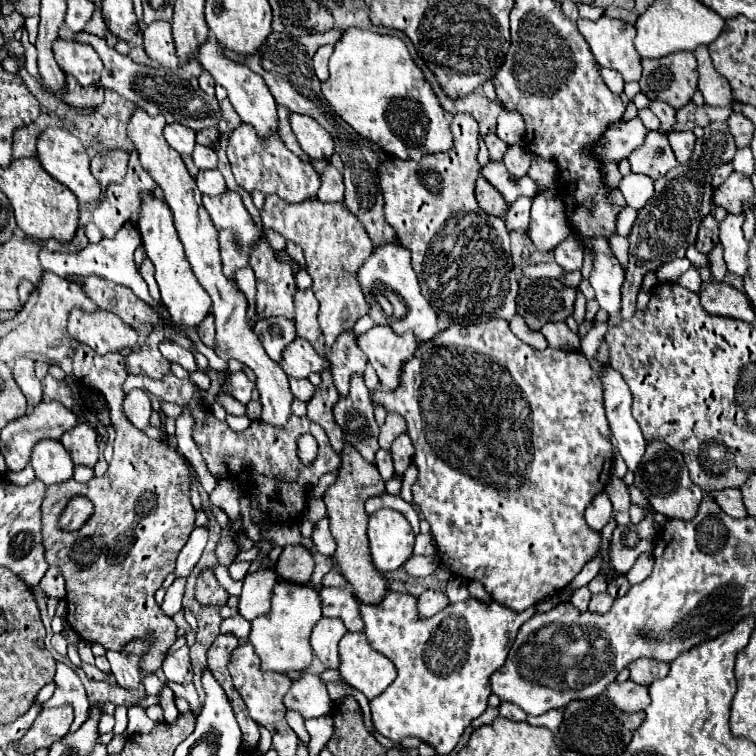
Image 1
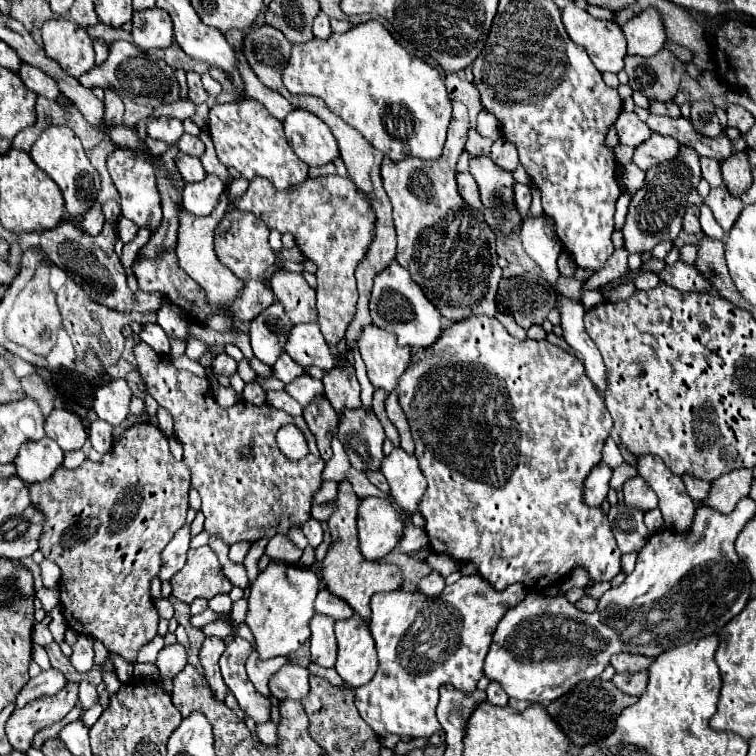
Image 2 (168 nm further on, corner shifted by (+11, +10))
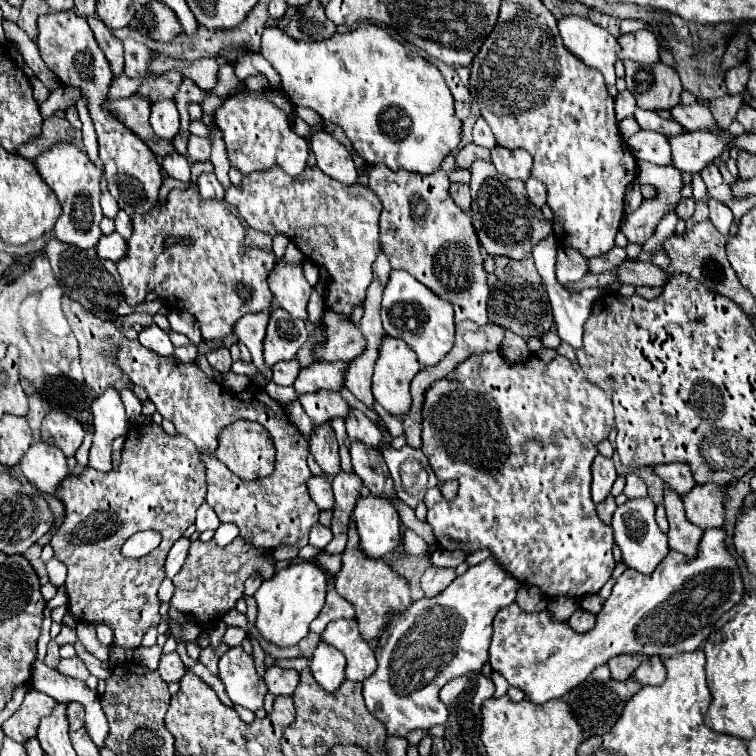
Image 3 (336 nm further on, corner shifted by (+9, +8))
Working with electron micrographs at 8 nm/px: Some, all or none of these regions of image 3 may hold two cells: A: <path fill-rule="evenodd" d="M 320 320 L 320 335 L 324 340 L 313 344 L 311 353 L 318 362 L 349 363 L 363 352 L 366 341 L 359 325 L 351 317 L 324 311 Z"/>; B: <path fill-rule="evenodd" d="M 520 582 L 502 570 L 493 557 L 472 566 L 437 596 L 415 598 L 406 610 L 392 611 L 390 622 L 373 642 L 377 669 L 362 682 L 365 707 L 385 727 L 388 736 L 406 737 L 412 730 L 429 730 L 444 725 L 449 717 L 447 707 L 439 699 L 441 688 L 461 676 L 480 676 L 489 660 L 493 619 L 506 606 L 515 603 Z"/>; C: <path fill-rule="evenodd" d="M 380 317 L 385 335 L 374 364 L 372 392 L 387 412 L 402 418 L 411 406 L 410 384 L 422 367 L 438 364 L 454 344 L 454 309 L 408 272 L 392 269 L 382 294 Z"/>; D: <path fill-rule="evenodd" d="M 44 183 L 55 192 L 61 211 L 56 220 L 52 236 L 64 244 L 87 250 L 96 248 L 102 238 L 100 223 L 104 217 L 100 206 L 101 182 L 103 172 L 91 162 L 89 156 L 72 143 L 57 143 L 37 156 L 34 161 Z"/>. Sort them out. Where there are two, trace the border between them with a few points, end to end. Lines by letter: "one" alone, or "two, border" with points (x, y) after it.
A: one
B: one
C: two, border (385, 333), (401, 339), (414, 352), (418, 363), (422, 366)
D: one

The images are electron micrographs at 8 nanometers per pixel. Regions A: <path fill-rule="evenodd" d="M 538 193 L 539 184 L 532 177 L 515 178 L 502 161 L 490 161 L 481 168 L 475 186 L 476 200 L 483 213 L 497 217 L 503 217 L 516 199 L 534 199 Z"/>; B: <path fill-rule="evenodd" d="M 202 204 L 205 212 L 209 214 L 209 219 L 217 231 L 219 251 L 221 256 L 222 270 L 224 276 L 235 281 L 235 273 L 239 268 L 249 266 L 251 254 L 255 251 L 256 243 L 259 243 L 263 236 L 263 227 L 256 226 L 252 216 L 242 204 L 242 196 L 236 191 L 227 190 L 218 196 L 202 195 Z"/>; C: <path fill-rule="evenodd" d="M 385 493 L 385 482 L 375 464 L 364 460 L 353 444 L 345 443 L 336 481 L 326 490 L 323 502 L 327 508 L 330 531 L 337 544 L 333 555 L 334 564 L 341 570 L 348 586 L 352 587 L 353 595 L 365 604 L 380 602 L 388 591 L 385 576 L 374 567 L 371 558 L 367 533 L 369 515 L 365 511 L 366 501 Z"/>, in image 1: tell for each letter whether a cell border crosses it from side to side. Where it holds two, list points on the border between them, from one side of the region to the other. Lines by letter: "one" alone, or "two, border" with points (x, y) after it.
A: two, border (481, 176), (500, 194), (509, 206)
B: one
C: one

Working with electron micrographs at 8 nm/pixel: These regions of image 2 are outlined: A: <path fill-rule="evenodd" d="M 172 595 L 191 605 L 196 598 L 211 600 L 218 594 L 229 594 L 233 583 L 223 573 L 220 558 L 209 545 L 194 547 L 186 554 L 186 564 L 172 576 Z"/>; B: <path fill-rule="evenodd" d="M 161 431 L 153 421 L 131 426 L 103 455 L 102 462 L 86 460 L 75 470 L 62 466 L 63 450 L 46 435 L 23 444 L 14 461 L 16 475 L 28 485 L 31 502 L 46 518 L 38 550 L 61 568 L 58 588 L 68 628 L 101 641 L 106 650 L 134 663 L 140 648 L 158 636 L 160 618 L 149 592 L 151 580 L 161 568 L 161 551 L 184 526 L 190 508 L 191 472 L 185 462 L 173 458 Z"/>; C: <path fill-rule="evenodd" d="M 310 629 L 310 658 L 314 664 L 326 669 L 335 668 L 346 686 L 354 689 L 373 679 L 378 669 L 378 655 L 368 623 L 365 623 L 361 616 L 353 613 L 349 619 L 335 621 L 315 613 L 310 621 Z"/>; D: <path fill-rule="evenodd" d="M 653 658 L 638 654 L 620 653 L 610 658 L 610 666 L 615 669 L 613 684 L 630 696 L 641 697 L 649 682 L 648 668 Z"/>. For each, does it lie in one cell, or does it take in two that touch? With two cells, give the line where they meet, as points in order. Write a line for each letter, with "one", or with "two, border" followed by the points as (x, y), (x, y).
A: one
B: two, border (61, 466), (43, 481), (34, 481), (28, 485)
C: two, border (336, 621), (333, 624), (333, 632), (337, 644), (335, 667)
D: two, border (647, 669), (631, 672), (616, 673)

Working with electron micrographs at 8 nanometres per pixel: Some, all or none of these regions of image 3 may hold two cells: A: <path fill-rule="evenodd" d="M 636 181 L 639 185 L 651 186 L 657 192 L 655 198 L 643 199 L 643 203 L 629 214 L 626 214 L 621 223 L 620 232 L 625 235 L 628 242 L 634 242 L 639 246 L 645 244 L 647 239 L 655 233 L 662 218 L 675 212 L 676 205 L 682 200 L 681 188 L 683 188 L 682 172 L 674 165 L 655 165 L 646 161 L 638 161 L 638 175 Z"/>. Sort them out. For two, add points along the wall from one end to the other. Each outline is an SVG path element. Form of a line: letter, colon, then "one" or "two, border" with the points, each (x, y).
A: one

